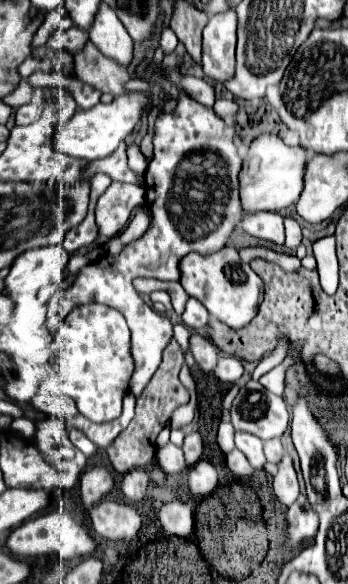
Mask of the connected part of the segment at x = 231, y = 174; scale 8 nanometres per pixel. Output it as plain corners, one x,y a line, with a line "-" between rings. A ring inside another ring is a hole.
180,94
174,114
172,116
158,116
154,122
154,132
152,132
154,156
152,156
152,160
146,168
146,174
144,174
146,202
148,202
148,208
152,212
152,220
150,220
148,230
140,238
136,238
134,242
124,246
120,254
116,254
116,256
104,254
98,260
90,262
88,266
80,268
74,284
66,290
56,292
56,296
50,300
48,322
46,322
50,340
56,336
60,324
64,322
64,316
68,316
68,312
80,304
88,304
88,302
106,304
106,306
118,310
126,318
130,334
132,334
132,358
136,362
134,374
130,378
130,392
134,396
138,396
144,390
144,386
150,382
150,378
154,376
154,372
162,360
162,350
166,348
168,340
172,338
172,322
166,316
154,312
152,308
148,308
144,304
138,290
134,288
134,278
178,280
178,276
180,276
178,260
182,256
186,256
188,252
208,254
208,252
216,252
222,246
226,246
230,234
234,232
236,224
242,218
240,188
238,188
240,186
238,174
242,170
242,158
238,156
234,136
236,136
236,128
232,124
226,124
220,116
216,116
216,112
212,108
206,108
206,106
198,104
196,100
188,98
186,94

